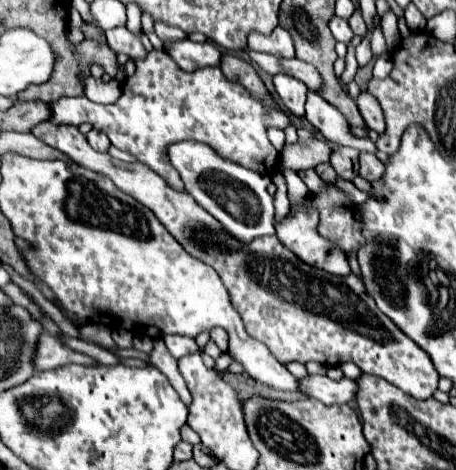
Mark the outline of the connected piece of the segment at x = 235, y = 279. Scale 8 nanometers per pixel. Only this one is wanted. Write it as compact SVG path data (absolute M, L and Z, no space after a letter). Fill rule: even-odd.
M41 122L31 132L51 148L67 154L73 162L111 178L119 190L147 206L191 256L203 260L219 274L249 336L263 342L281 364L315 360L323 366L339 366L343 360L355 362L365 374L385 378L415 398L431 398L437 390L439 374L427 352L421 346L417 348L405 332L379 312L375 300L355 274L333 276L307 266L277 236L263 236L249 244L233 240L187 192L169 188L159 174L141 162L121 162L107 152L89 148L87 138L77 126Z

